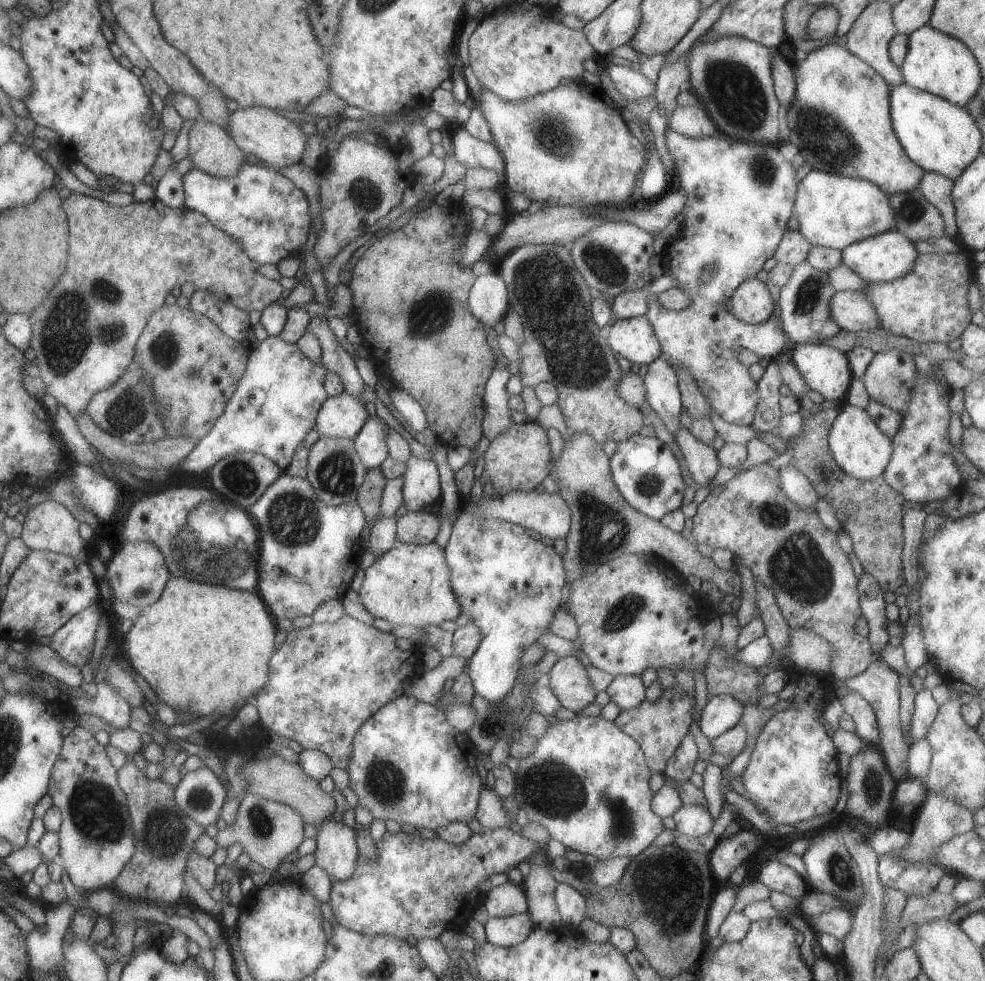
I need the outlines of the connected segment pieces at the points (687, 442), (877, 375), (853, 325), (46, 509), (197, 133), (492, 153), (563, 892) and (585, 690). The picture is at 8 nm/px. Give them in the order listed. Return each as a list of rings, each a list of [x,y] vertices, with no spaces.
[[[681,425],[675,430],[675,442],[683,455],[695,487],[707,488],[720,467],[713,447],[695,440],[691,432]]]
[[[890,349],[874,354],[862,380],[870,399],[902,414],[916,372],[911,355]]]
[[[859,289],[833,292],[827,306],[835,324],[844,331],[871,331],[880,326],[871,302],[862,291],[859,292]]]
[[[50,500],[32,506],[24,514],[19,538],[30,550],[67,554],[73,558],[82,556],[85,545],[71,512]]]
[[[198,118],[188,131],[188,154],[193,169],[209,176],[231,178],[245,164],[245,154],[225,129]]]
[[[459,125],[451,136],[453,156],[465,169],[485,168],[504,176],[504,160],[493,142],[485,142],[473,138],[463,125]]]
[[[556,882],[553,898],[560,914],[560,925],[576,928],[579,922],[587,917],[586,899],[571,885]]]
[[[574,656],[557,658],[544,682],[561,706],[575,714],[595,700],[597,691],[589,682],[585,667]]]

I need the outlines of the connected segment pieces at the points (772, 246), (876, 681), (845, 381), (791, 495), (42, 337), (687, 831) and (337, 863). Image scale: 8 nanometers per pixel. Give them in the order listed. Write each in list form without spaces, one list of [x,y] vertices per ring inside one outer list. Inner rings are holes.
[[[671,128],[664,130],[665,146],[674,165],[674,187],[685,192],[683,199],[683,227],[671,250],[663,258],[663,274],[673,277],[675,288],[689,296],[691,304],[679,311],[665,310],[659,306],[656,295],[647,301],[647,312],[643,316],[651,324],[659,341],[660,358],[671,366],[685,368],[699,392],[706,398],[717,416],[734,425],[749,426],[755,416],[759,402],[756,381],[749,374],[749,368],[734,356],[736,347],[745,348],[759,358],[774,359],[786,346],[789,336],[783,332],[781,318],[769,316],[761,324],[745,324],[729,312],[729,300],[733,291],[743,280],[755,277],[763,268],[767,258],[775,252],[788,220],[794,212],[794,198],[797,180],[795,171],[776,146],[733,140],[719,132],[713,137],[687,138]]]
[[[883,659],[872,660],[861,674],[857,674],[854,678],[847,678],[845,688],[857,692],[865,702],[871,706],[877,719],[877,730],[879,735],[879,750],[882,753],[889,776],[895,782],[905,782],[905,778],[909,778],[907,772],[908,747],[902,738],[899,710],[899,682],[898,674],[885,664]]]
[[[800,343],[792,346],[790,360],[799,370],[801,378],[809,390],[817,391],[817,394],[823,396],[824,400],[844,404],[849,384],[853,379],[845,353],[823,343]]]
[[[785,464],[778,468],[779,484],[787,498],[799,506],[799,508],[807,508],[807,510],[815,510],[815,502],[818,496],[807,477],[793,468],[791,464]]]
[[[71,193],[67,198],[63,199],[61,201],[61,208],[63,208],[66,214],[67,224],[69,224],[67,264],[65,264],[63,274],[59,276],[59,280],[53,284],[51,292],[47,294],[47,298],[28,316],[31,326],[29,347],[35,352],[34,360],[37,362],[38,377],[41,378],[43,382],[45,394],[53,396],[58,404],[63,406],[63,408],[71,414],[73,420],[75,420],[81,412],[86,412],[87,404],[89,404],[89,400],[91,400],[91,396],[93,396],[95,392],[109,388],[111,384],[115,384],[115,382],[127,372],[134,358],[136,340],[139,338],[141,332],[143,332],[149,316],[153,314],[155,309],[158,309],[164,304],[163,300],[167,294],[176,292],[177,288],[184,283],[189,282],[192,284],[194,290],[207,290],[209,294],[215,294],[219,300],[229,302],[229,304],[233,304],[235,308],[239,308],[239,310],[243,310],[243,312],[260,312],[267,305],[279,300],[279,296],[281,296],[281,285],[279,285],[277,281],[273,281],[259,274],[256,271],[258,265],[241,250],[241,246],[235,242],[235,238],[231,238],[231,236],[227,236],[225,232],[221,232],[221,230],[215,228],[201,213],[185,207],[171,208],[165,206],[165,204],[155,198],[144,202],[133,201],[127,206],[120,207],[116,206],[116,203],[106,203],[103,199],[77,193]]]
[[[682,804],[673,814],[674,829],[689,838],[701,836],[711,830],[713,819],[705,806]]]
[[[327,816],[321,820],[319,829],[316,832],[316,848],[314,850],[314,865],[319,866],[329,877],[330,882],[343,882],[351,878],[351,872],[355,868],[357,862],[357,854],[359,854],[355,833],[352,828],[346,826],[343,821],[335,821],[332,816]]]

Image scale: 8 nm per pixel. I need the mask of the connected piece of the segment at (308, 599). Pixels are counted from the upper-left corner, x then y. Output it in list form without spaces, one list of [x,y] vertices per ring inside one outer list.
[[[281,472],[280,476],[263,492],[263,495],[251,507],[246,509],[246,512],[252,517],[255,526],[258,528],[259,537],[259,558],[258,562],[258,595],[264,600],[267,605],[267,610],[275,621],[287,618],[292,621],[297,616],[311,616],[315,609],[323,602],[328,600],[340,599],[351,582],[351,578],[355,571],[361,566],[363,550],[361,548],[362,537],[367,529],[367,523],[363,512],[355,501],[337,507],[326,506],[322,504],[316,497],[313,488],[310,488],[310,483],[303,478],[292,478],[285,472]]]

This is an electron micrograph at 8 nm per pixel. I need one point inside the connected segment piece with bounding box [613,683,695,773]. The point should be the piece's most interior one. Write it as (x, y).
(657, 727)

